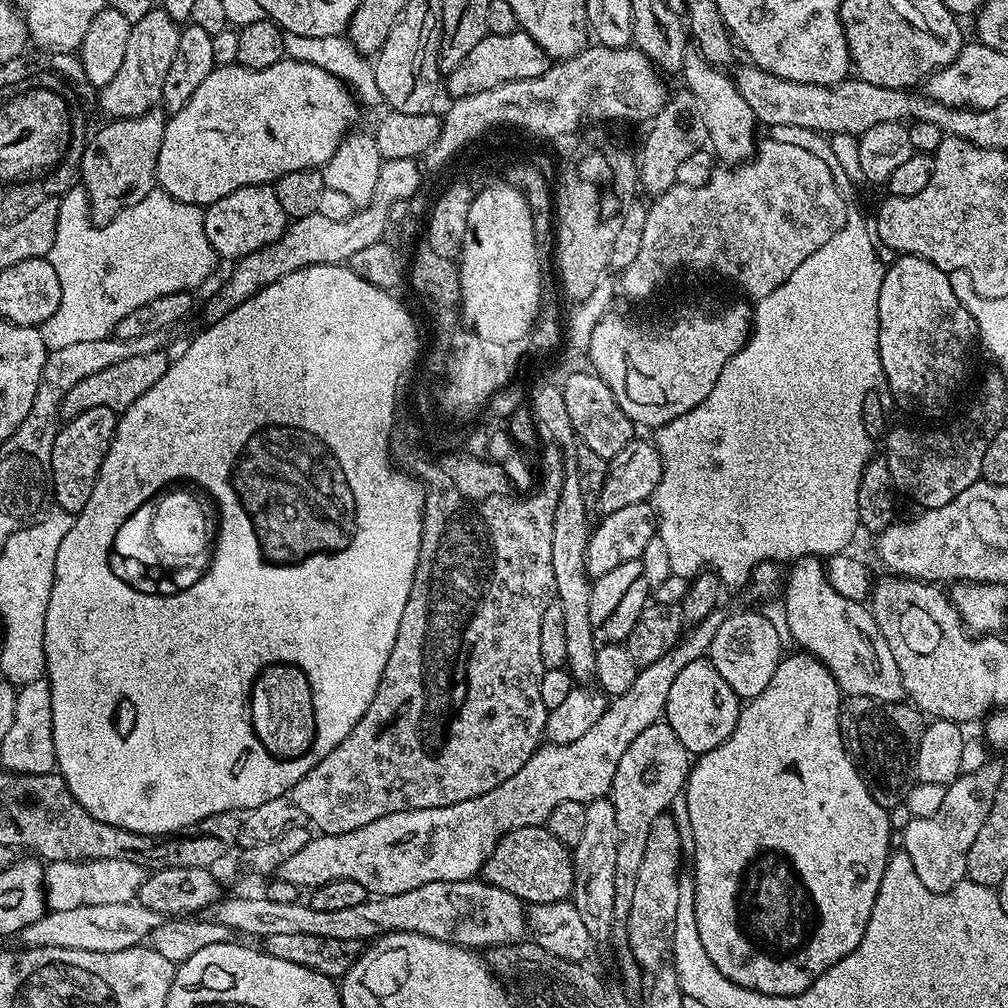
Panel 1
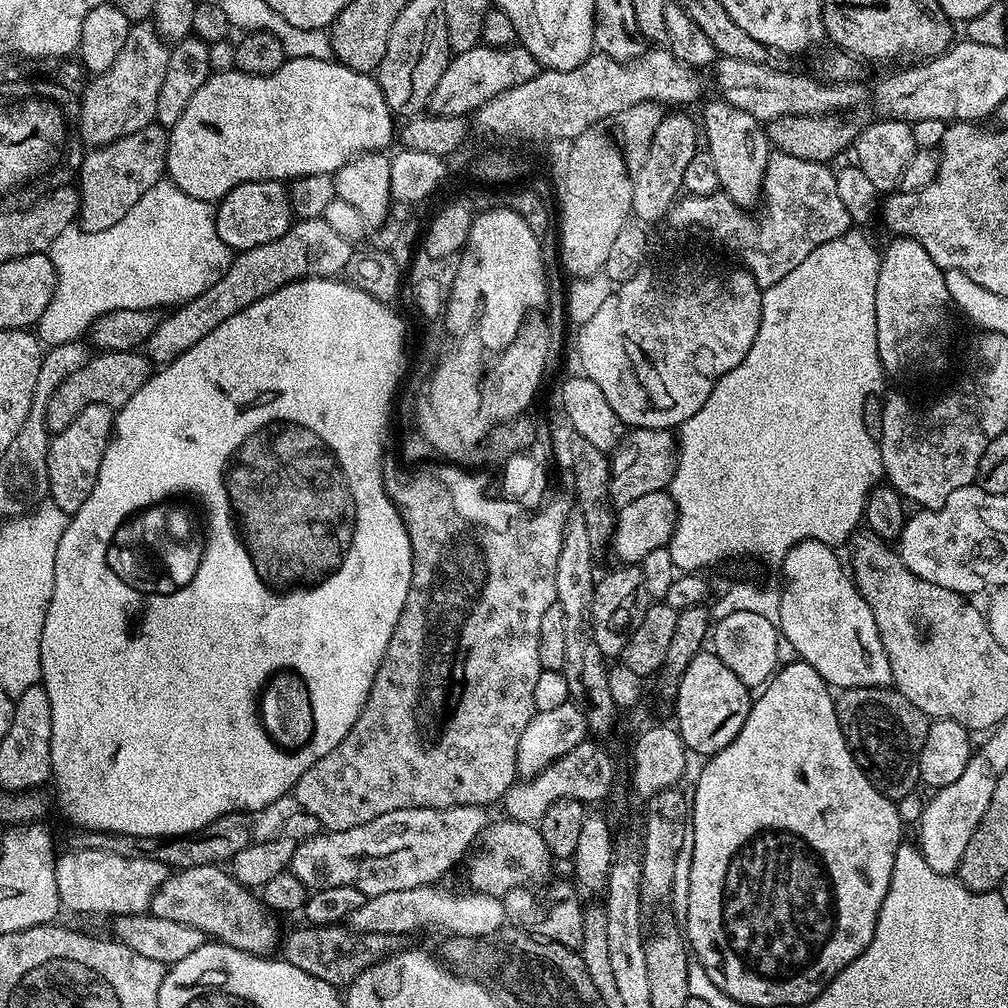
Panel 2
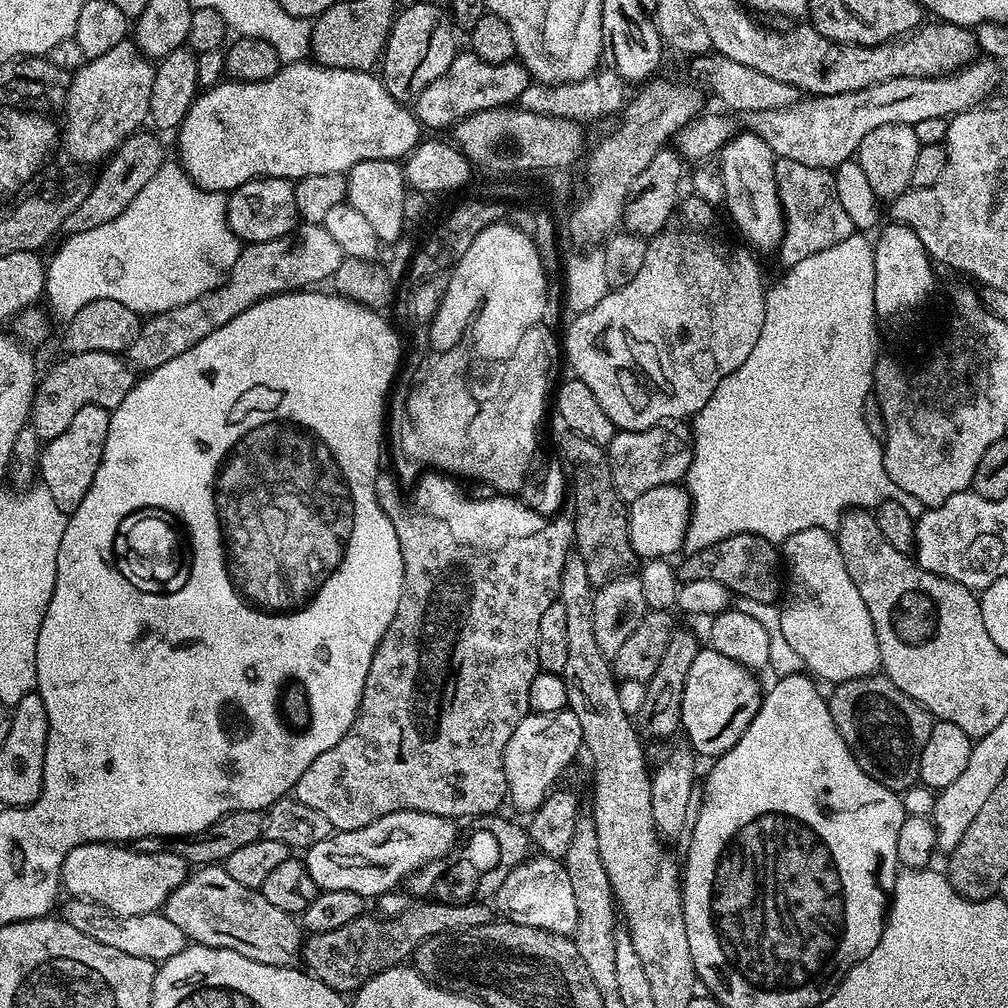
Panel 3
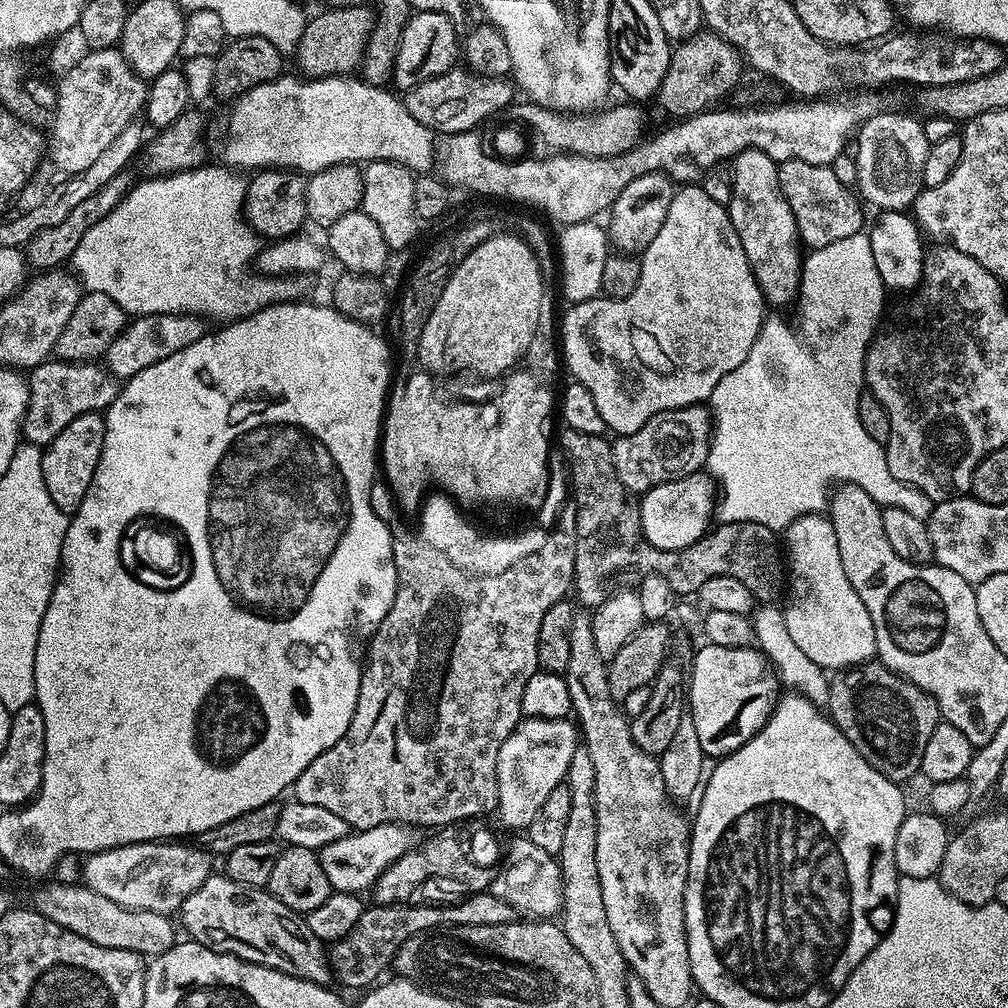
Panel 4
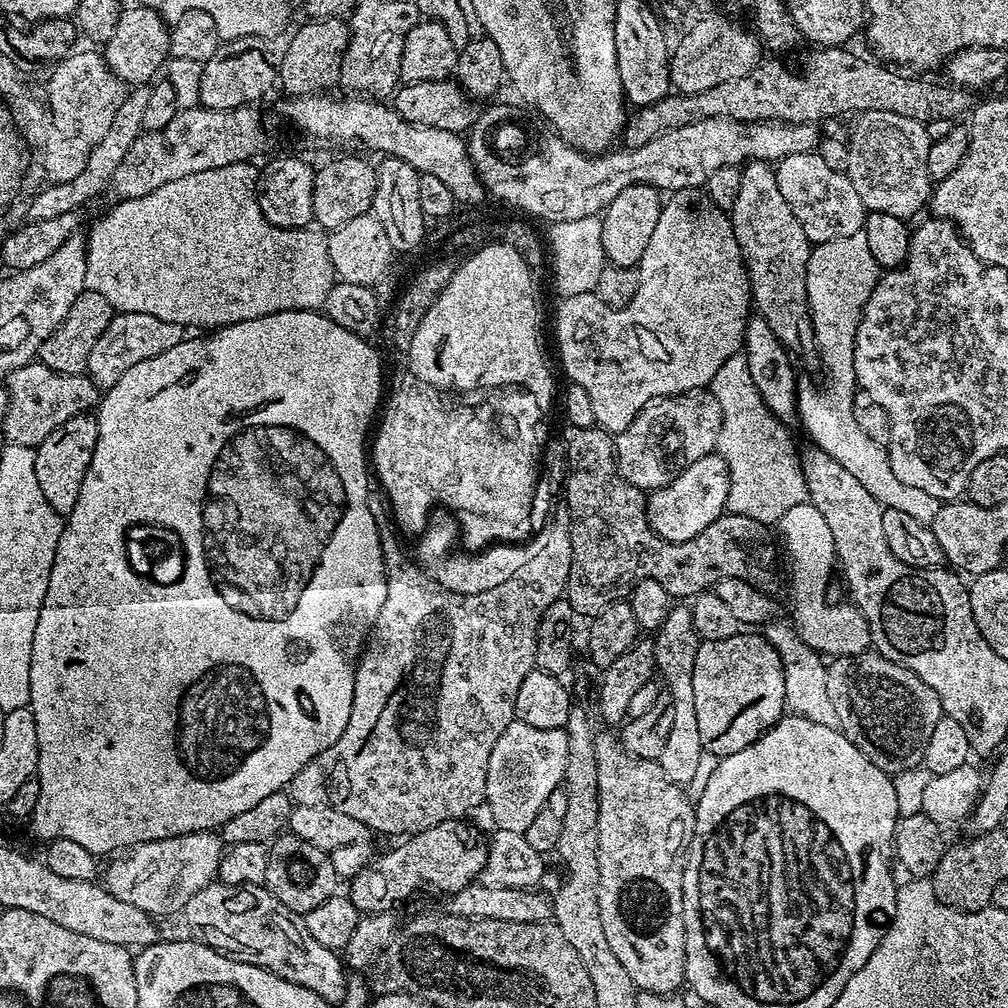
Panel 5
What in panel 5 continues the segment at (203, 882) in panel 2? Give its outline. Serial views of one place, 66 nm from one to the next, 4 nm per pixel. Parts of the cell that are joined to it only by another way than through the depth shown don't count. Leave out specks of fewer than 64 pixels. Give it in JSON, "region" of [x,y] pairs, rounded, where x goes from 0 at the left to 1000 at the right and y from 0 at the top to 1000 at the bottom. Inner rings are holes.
{"region":[[[211,875],[205,877],[182,903],[182,912],[187,912],[187,917],[191,921],[193,928],[199,937],[206,938],[207,940],[214,941],[215,944],[221,944],[233,951],[251,956],[257,960],[268,962],[284,974],[292,974],[296,978],[304,978],[304,982],[312,982],[315,990],[323,990],[330,998],[337,998],[337,995],[345,988],[345,968],[343,957],[336,947],[328,944],[323,938],[319,938],[304,923],[304,915],[299,906],[288,903],[265,880],[257,877],[243,877],[242,880],[228,879]]]}

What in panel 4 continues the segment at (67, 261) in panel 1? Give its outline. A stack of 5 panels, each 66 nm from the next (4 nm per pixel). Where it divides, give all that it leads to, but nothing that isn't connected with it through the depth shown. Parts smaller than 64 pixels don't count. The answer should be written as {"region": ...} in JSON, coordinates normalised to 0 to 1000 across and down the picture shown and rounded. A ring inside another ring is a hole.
{"region":[[[217,165],[218,167],[206,166],[189,167],[184,171],[168,171],[165,175],[143,177],[140,183],[139,180],[132,182],[129,192],[123,195],[123,200],[118,202],[113,210],[105,212],[105,216],[101,216],[101,220],[97,220],[97,224],[89,224],[89,228],[85,228],[81,240],[77,240],[73,252],[69,255],[69,262],[72,262],[70,265],[73,267],[80,283],[89,290],[109,292],[109,296],[113,296],[117,300],[117,304],[121,304],[123,309],[132,314],[193,312],[199,315],[211,313],[212,316],[218,317],[214,319],[229,319],[238,317],[242,313],[251,313],[254,310],[259,310],[259,308],[268,305],[270,302],[285,302],[297,299],[301,295],[298,293],[302,290],[302,282],[298,279],[301,277],[287,276],[285,273],[263,274],[253,272],[254,274],[249,274],[246,271],[246,262],[248,266],[260,245],[259,235],[251,230],[242,213],[242,197],[246,191],[246,179],[243,176],[238,176],[241,174],[237,170],[225,165]]]}

